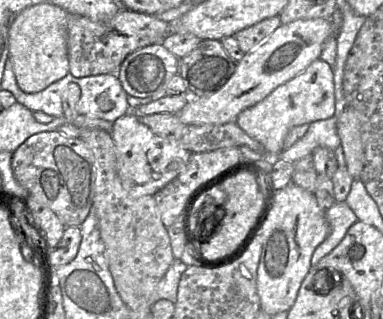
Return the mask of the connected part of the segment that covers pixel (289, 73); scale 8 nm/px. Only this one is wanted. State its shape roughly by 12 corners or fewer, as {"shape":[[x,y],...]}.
{"shape":[[330,19],[278,27],[211,95],[187,88],[184,124],[236,122],[304,71]]}

